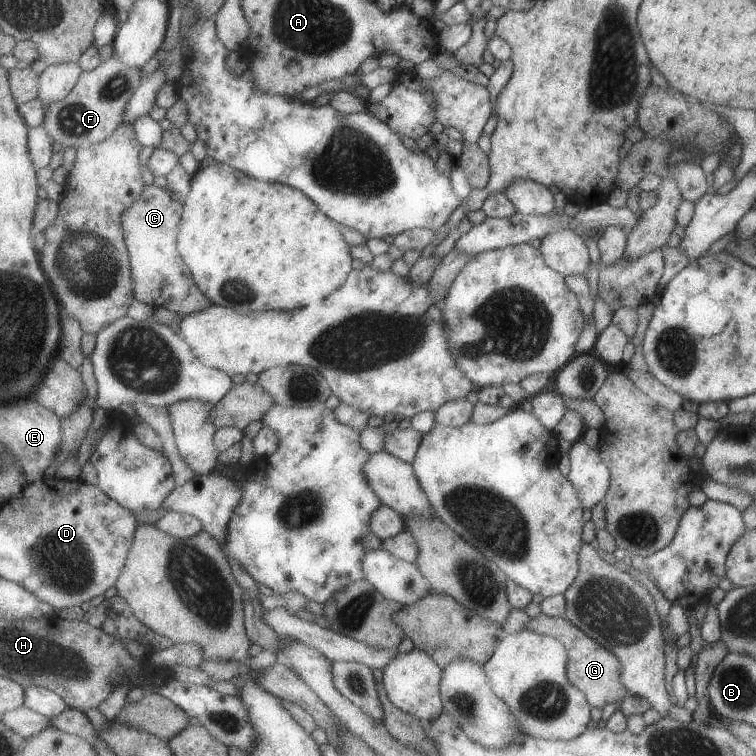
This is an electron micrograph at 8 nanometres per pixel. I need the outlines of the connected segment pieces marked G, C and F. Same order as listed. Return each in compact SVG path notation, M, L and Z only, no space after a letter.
M539 613L529 618L523 629L553 637L563 644L567 651L565 662L567 680L585 696L590 707L595 706L601 709L611 702L618 704L628 694L619 680L619 661L615 655L575 628L569 620L565 620L564 617L549 618Z
M154 185L145 186L143 194L139 200L135 200L123 215L123 224L125 229L125 240L128 244L129 254L132 264L132 275L134 284L134 293L136 300L149 304L153 309L167 308L176 312L181 317L203 312L209 306L215 306L201 288L192 274L192 269L185 262L184 256L180 251L180 224L184 215L184 203L182 200L173 200L172 190L169 186L159 187Z
M115 52L91 71L84 71L75 90L63 100L47 106L45 122L42 124L55 138L59 149L85 148L103 142L122 124L125 110L143 82L139 68L125 64Z

